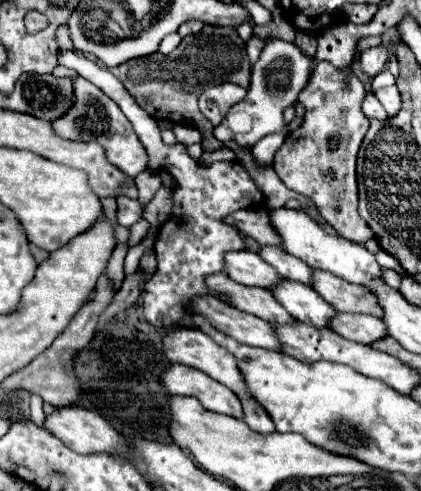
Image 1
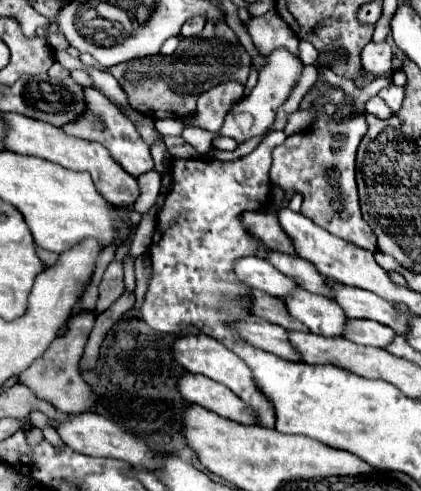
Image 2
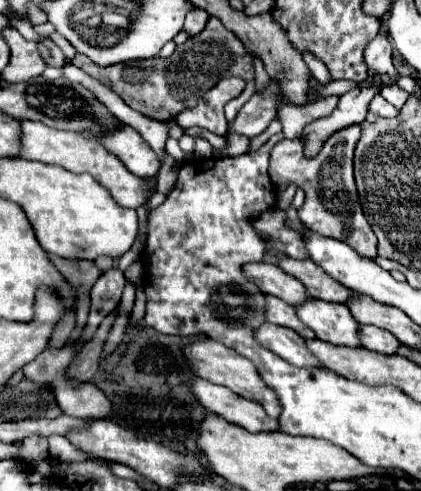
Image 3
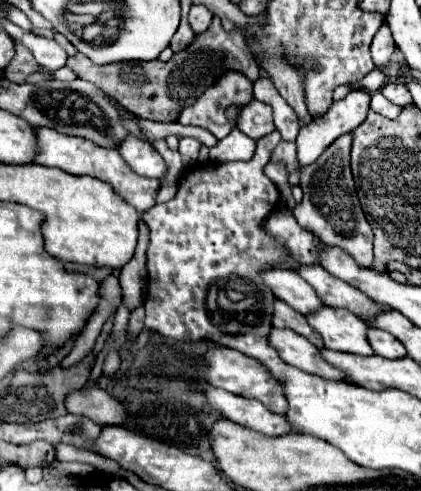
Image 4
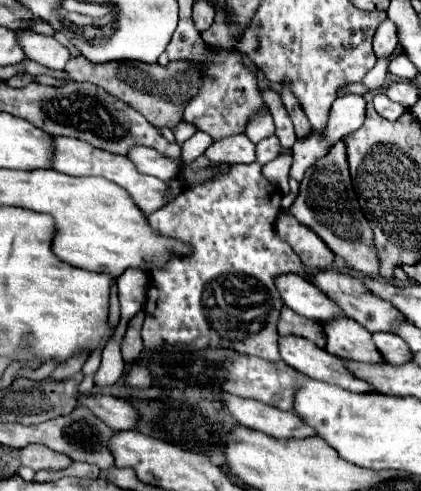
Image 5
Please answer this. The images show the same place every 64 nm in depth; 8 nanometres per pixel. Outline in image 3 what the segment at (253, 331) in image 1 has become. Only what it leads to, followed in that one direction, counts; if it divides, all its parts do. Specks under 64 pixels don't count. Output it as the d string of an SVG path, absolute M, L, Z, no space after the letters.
M268 322L258 328L256 340L260 340L260 344L264 348L272 350L274 354L278 354L282 360L290 362L292 366L322 368L320 360L316 360L316 356L312 356L312 352L308 352L306 340L300 338L294 330Z

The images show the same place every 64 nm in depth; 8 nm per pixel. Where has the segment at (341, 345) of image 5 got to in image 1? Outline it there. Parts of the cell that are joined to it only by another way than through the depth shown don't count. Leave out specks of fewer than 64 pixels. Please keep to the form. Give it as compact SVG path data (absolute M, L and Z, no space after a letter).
M284 280L272 290L272 294L296 320L304 324L330 328L330 320L332 316L336 316L336 310L328 306L326 300L320 300L320 296L316 296L310 286L304 286L300 282Z

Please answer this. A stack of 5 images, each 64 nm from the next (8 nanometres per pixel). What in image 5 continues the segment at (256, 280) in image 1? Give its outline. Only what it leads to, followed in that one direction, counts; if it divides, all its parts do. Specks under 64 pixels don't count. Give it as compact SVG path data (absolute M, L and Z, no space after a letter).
M296 274L278 276L276 288L278 288L282 300L286 302L286 306L292 308L294 312L300 312L300 316L308 316L322 324L344 316L344 312L340 312L338 304L328 300L328 296L324 296L324 292L320 292L320 288L316 288L312 282L300 278Z

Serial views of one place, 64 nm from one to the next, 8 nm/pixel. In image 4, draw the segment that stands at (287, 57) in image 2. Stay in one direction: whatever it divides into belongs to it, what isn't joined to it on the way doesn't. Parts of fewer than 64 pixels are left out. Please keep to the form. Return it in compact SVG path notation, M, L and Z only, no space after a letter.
M254 100L252 104L248 104L240 118L238 118L238 128L250 136L252 140L260 140L266 134L270 134L274 130L274 122L272 122L272 108L266 106L264 102Z

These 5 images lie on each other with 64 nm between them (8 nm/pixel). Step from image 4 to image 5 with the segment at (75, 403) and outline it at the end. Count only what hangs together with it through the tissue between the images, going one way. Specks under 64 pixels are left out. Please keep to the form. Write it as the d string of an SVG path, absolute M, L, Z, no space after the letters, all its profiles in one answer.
M80 396L78 404L90 408L104 424L108 424L116 432L134 430L140 420L136 408L130 402L114 396Z

